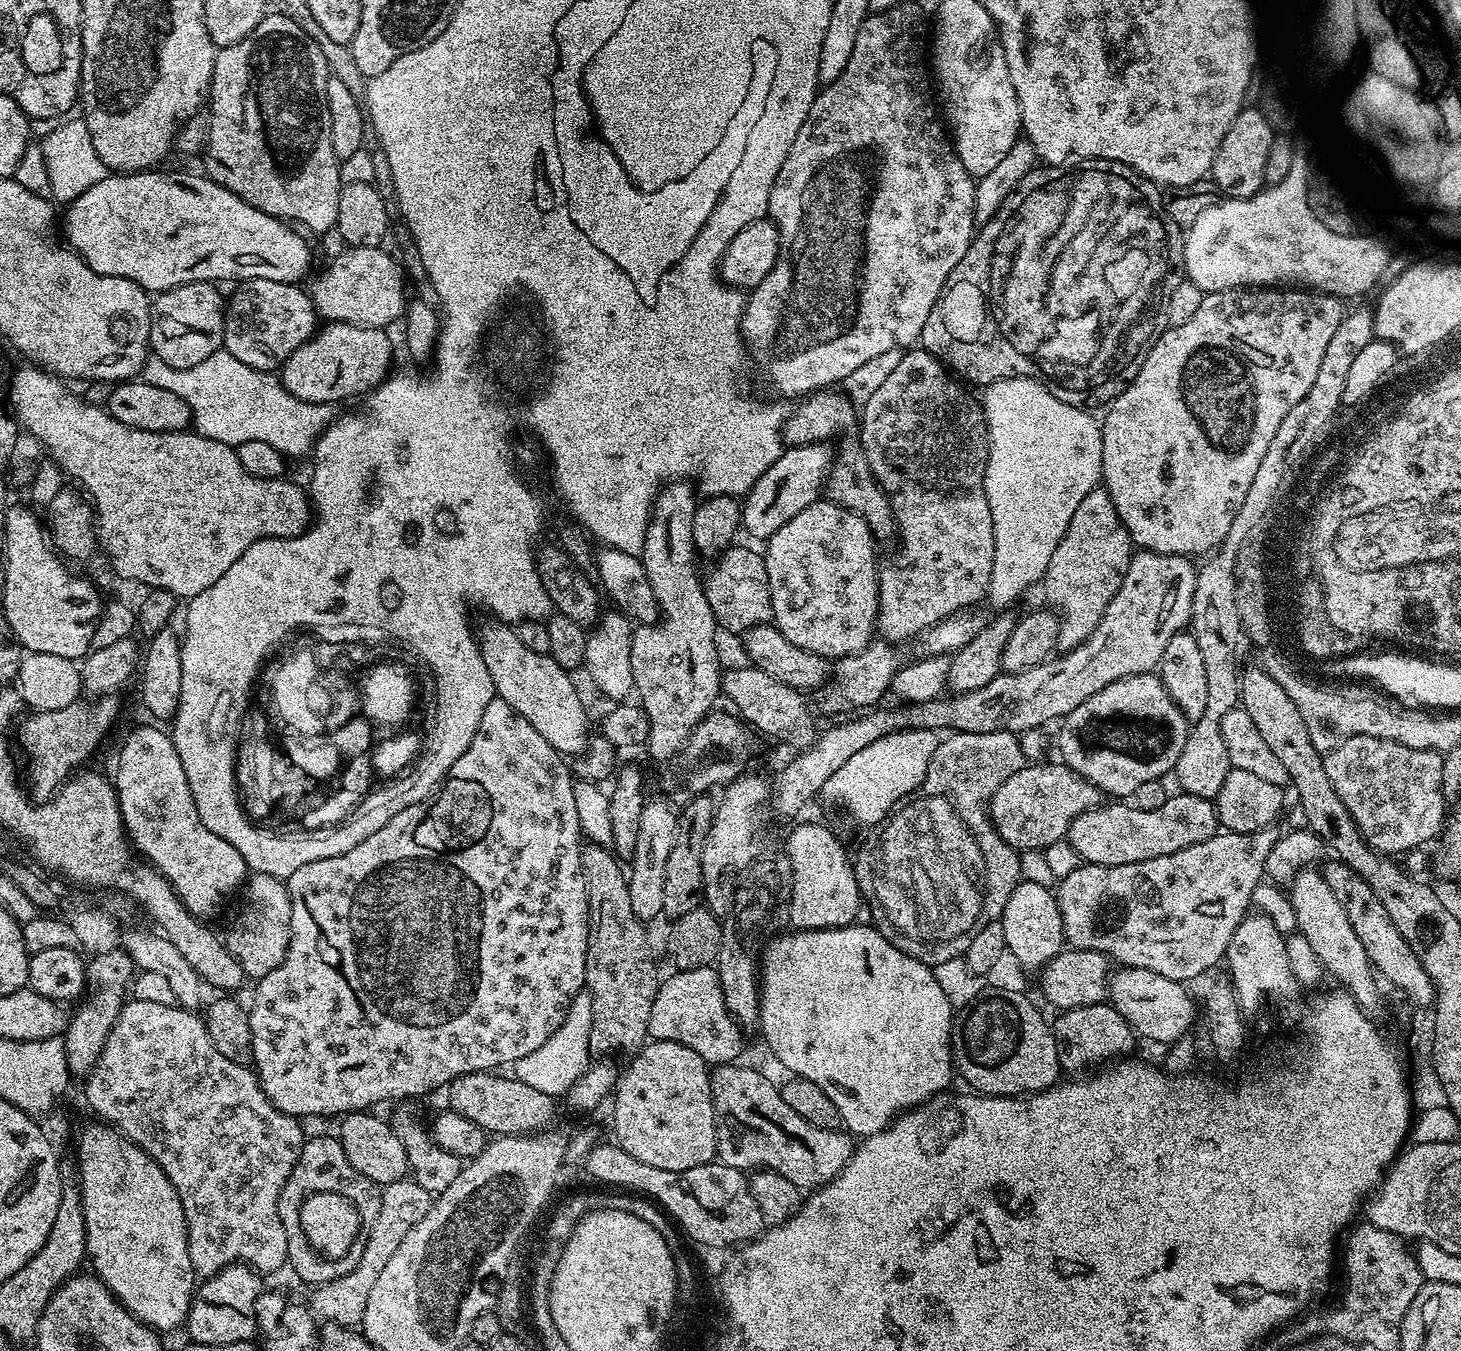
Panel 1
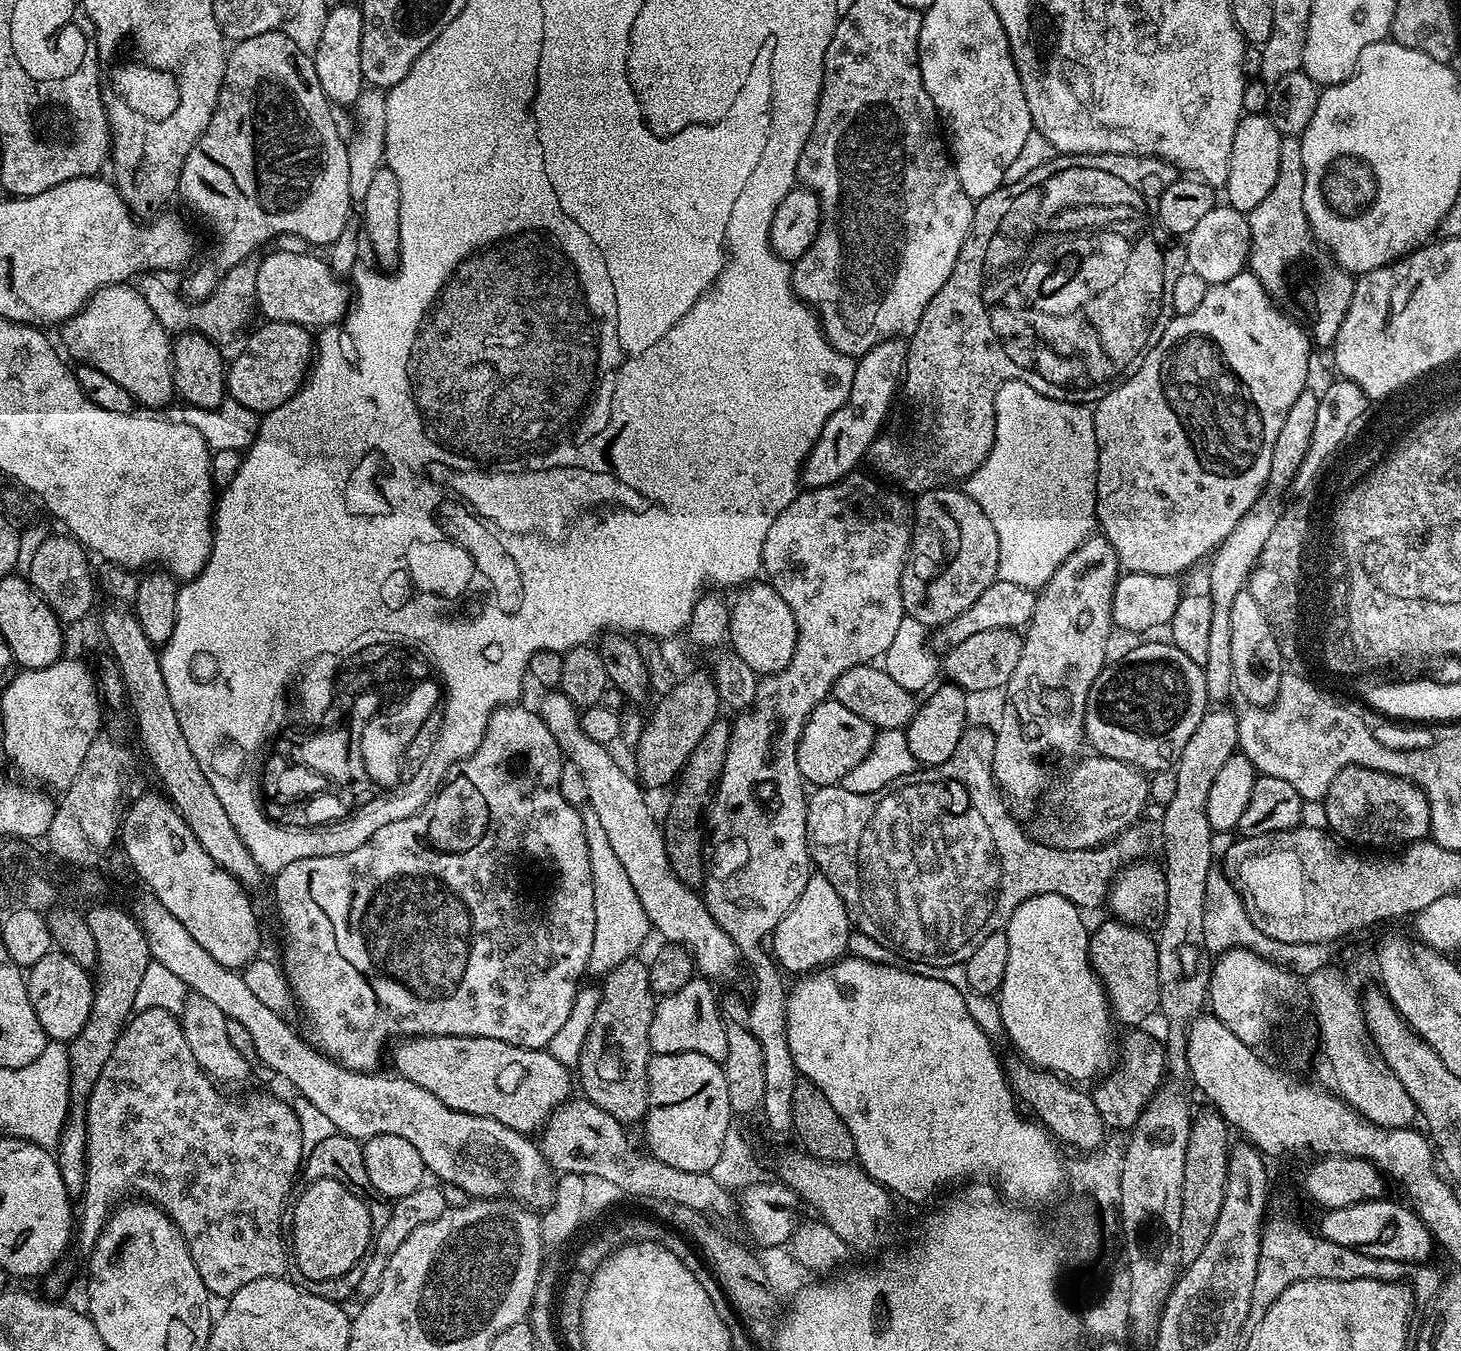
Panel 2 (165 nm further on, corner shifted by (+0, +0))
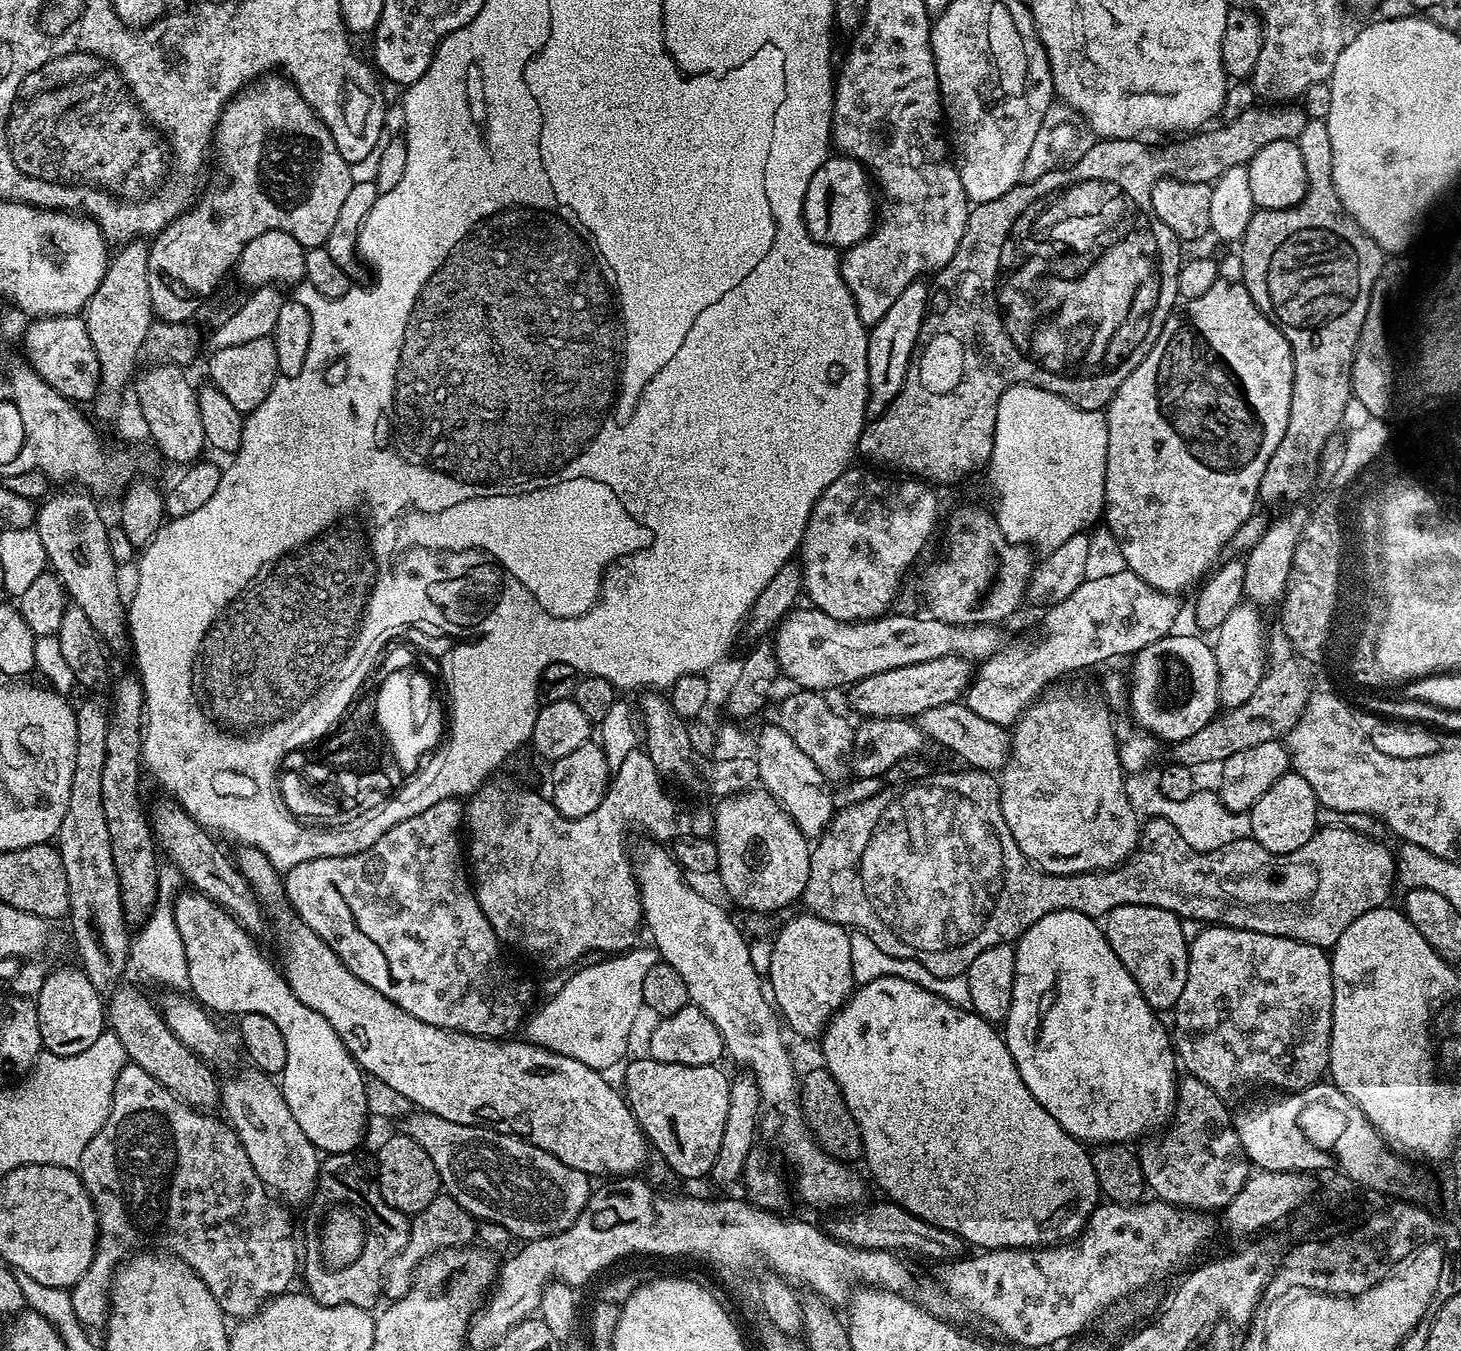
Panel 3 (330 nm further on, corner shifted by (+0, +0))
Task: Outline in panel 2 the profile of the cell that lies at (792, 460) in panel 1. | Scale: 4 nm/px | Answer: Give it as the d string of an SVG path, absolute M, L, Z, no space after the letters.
M903 339L888 340L874 346L867 354L855 361L854 382L848 390L848 400L826 418L822 434L816 439L811 454L804 461L802 484L805 489L830 486L843 476L857 471L856 463L868 455L868 448L881 435L884 419L892 408L892 399L902 384L904 363L908 357L908 346Z

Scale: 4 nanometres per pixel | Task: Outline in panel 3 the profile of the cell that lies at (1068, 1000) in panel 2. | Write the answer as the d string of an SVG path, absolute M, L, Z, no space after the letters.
M1058 910L1054 914L1046 914L1046 918L1038 918L1038 922L1034 922L1034 926L1030 926L1030 930L1023 932L1019 940L1015 941L1014 947L1014 998L1010 1002L1008 1016L1002 1022L1002 1035L1010 1050L1010 1058L1014 1058L1014 1066L1018 1066L1018 1074L1022 1074L1022 1082L1026 1082L1026 1090L1038 1098L1046 1114L1050 1114L1050 1118L1054 1118L1054 1122L1058 1122L1066 1134L1088 1146L1128 1144L1163 1129L1176 1111L1178 1057L1174 1051L1174 1040L1169 1029L1167 1032L1163 1022L1156 1017L1159 1016L1157 1009L1152 1008L1146 998L1142 998L1142 990L1138 982L1130 978L1130 970L1126 970L1126 966L1118 962L1118 954L1110 950L1110 942L1104 936L1103 927L1093 917L1078 914L1078 910Z

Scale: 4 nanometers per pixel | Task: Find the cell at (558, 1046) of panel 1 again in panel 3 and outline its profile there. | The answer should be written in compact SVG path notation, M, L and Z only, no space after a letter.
M633 946L626 952L597 959L600 960L597 964L585 963L580 966L585 966L585 968L577 967L567 977L562 990L558 994L547 997L543 1001L545 1004L537 1012L535 1009L527 1017L522 1032L528 1043L542 1046L554 1054L566 1054L566 1058L574 1058L574 1062L582 1062L582 1066L590 1066L597 1070L608 1070L604 1068L614 1067L620 1059L623 1061L629 1055L629 1053L627 1054L628 1039L631 1038L632 1031L636 1028L636 1019L640 1016L640 1010L642 1011L645 1007L642 994L645 975L649 973L650 968L657 964L658 961L658 953L655 947L640 947Z

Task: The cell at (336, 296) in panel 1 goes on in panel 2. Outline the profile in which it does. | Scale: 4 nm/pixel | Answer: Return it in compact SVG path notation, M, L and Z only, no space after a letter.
M278 250L261 259L256 276L257 307L267 321L325 328L339 323L349 311L352 294L342 283L325 259L294 250Z

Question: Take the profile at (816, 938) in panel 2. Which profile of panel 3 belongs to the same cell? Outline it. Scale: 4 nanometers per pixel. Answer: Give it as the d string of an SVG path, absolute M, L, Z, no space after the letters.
M811 914L796 916L788 920L775 933L771 941L773 953L770 968L766 973L766 984L770 989L771 999L782 1017L800 1036L819 1037L828 1026L828 1021L844 1005L854 991L852 967L850 966L850 932L842 924L835 924Z

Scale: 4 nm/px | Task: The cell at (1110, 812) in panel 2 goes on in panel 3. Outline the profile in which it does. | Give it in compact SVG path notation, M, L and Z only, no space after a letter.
M1284 662L1265 673L1258 689L1244 704L1231 708L1210 721L1190 738L1171 745L1169 759L1173 763L1197 769L1206 764L1221 764L1232 754L1248 750L1261 742L1285 737L1304 714L1312 693L1312 686L1303 670L1292 662Z

